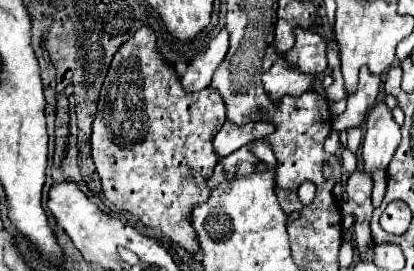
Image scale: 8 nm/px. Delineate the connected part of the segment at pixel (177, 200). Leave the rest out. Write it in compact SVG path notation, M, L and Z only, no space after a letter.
M143 25L113 55L93 121L91 151L105 199L109 199L117 209L133 213L145 227L161 231L171 241L179 243L187 253L195 255L199 251L199 243L191 225L191 209L199 203L205 203L209 197L203 177L209 177L217 165L211 139L223 127L223 123L225 105L221 97L209 87L205 91L197 91L197 95L183 91L173 67L167 65L157 51L153 29Z

